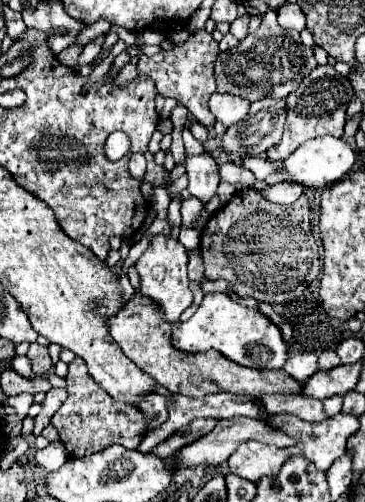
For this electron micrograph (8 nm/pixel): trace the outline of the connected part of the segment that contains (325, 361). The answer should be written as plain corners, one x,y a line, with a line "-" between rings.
326,350
320,354
318,364
320,364
320,370
330,370
330,368
336,368
340,364
340,358
334,350

